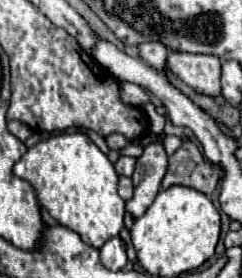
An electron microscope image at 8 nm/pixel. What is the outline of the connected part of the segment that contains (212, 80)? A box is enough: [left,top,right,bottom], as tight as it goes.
[168,52,220,96]

